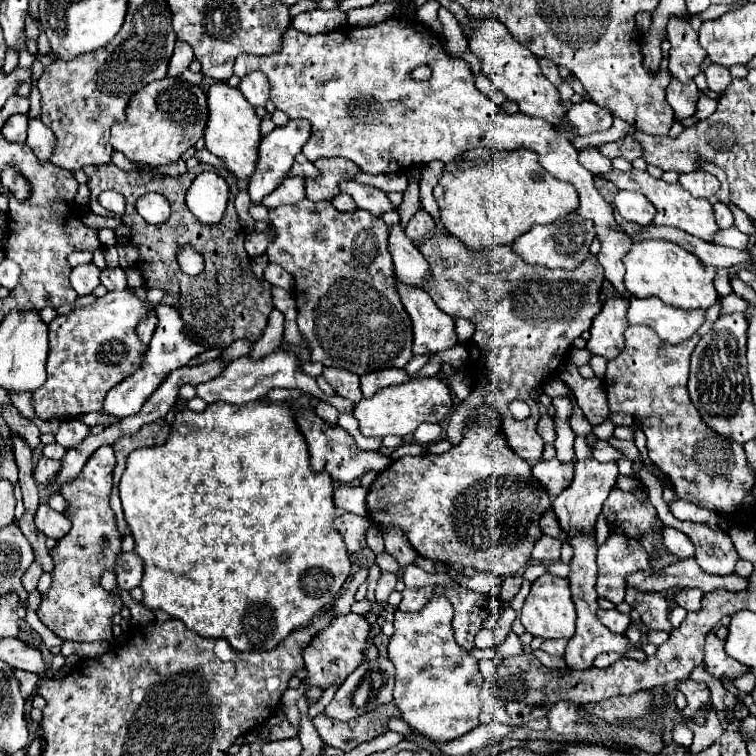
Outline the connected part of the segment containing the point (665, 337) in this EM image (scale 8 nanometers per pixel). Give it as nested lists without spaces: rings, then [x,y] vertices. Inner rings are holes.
[[[645,297],[629,301],[627,321],[629,325],[651,327],[665,343],[681,343],[703,325],[705,311],[679,309],[663,303],[659,297]]]

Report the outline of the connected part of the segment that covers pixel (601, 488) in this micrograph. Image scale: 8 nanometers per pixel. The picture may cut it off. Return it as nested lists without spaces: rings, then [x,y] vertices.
[[[587,459],[587,461],[577,461],[575,463],[575,475],[573,475],[571,485],[565,487],[565,491],[561,491],[551,503],[553,513],[559,521],[559,527],[567,535],[567,541],[573,539],[579,533],[593,533],[595,531],[597,517],[603,509],[605,499],[609,497],[609,491],[615,487],[617,475],[619,473],[617,473],[617,463],[615,461],[599,463],[595,459]]]

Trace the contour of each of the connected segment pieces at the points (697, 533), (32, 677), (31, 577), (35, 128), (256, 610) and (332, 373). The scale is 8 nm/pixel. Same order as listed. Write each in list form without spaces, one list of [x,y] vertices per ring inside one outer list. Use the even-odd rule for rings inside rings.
[[[685,521],[693,525],[671,525],[683,531],[695,545],[695,561],[709,574],[729,575],[734,572],[735,561],[739,559],[729,535],[719,527],[709,527],[707,523]]]
[[[17,669],[15,673],[17,673],[19,683],[21,683],[21,695],[27,699],[33,693],[33,689],[37,687],[39,675],[37,673],[29,673],[29,671],[21,671],[21,669]]]
[[[33,561],[31,567],[25,571],[25,575],[23,575],[23,587],[25,587],[29,593],[37,587],[41,573],[43,573],[43,569],[41,569],[41,565],[39,565],[37,561]]]
[[[29,117],[27,145],[35,151],[35,155],[39,157],[39,161],[49,161],[53,145],[55,145],[55,135],[53,135],[53,131],[47,125],[43,125],[41,119]]]
[[[211,403],[203,413],[183,409],[175,415],[171,435],[165,445],[133,451],[127,457],[127,469],[119,481],[119,493],[123,501],[125,521],[135,539],[135,553],[143,559],[143,605],[151,611],[165,611],[173,619],[185,623],[187,629],[207,639],[227,639],[233,649],[241,651],[271,651],[291,631],[307,625],[325,605],[333,605],[337,593],[349,577],[351,561],[343,537],[333,529],[335,505],[333,505],[333,481],[327,473],[313,473],[309,467],[309,451],[305,439],[295,427],[293,409],[289,403]]]
[[[325,367],[323,377],[327,383],[337,391],[337,395],[357,403],[361,401],[361,391],[359,391],[359,375],[345,371],[345,369],[335,369],[335,367]]]

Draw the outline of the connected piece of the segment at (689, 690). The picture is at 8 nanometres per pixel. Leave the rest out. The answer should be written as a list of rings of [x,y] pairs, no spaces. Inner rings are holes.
[[[685,679],[677,685],[679,691],[685,693],[687,697],[687,705],[683,709],[683,715],[685,717],[695,717],[703,707],[707,707],[709,711],[713,709],[713,703],[711,703],[711,691],[705,683],[699,683],[699,681],[693,681],[693,679]]]

